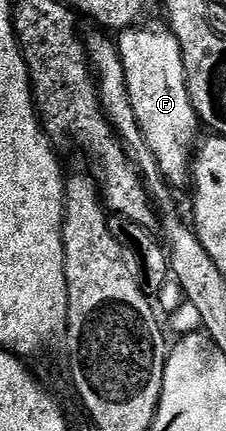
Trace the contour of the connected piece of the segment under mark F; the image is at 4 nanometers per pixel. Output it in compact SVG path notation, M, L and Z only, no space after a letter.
M135 25L121 32L116 39L118 52L124 61L124 77L128 81L132 113L136 113L144 141L148 141L148 149L152 149L166 182L171 188L179 189L185 183L187 186L192 179L200 120L188 93L180 41L168 29L157 31L154 27L146 26Z

